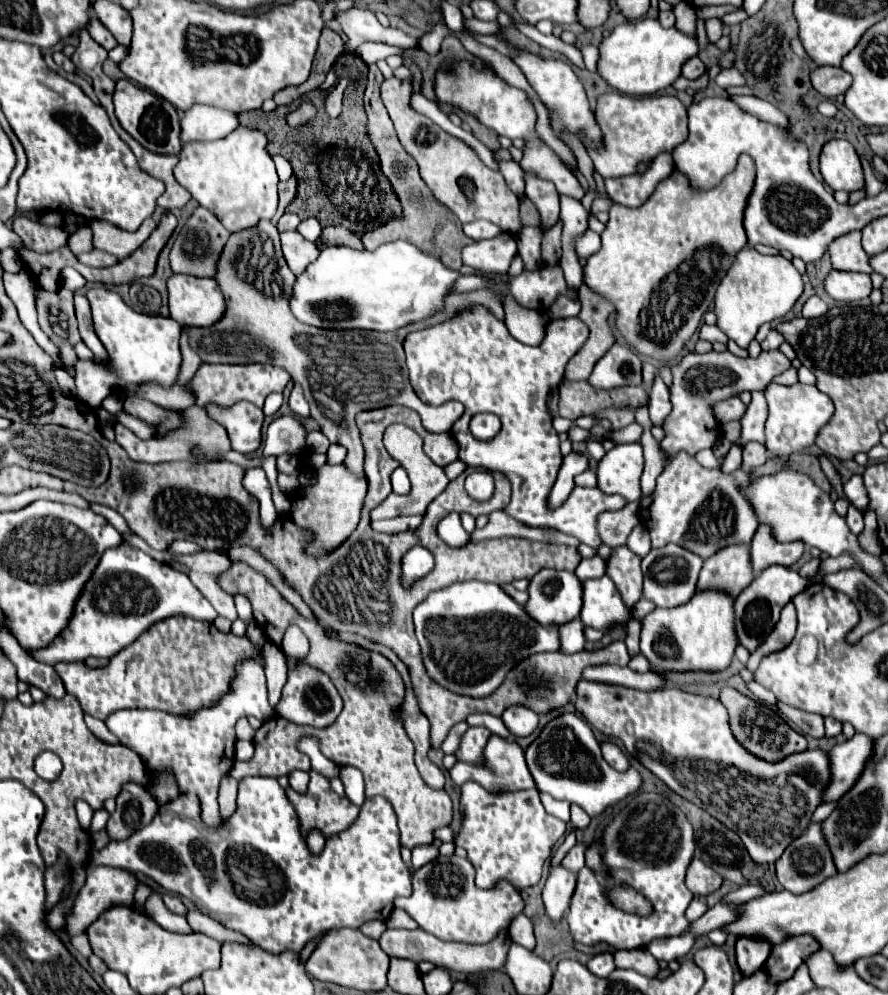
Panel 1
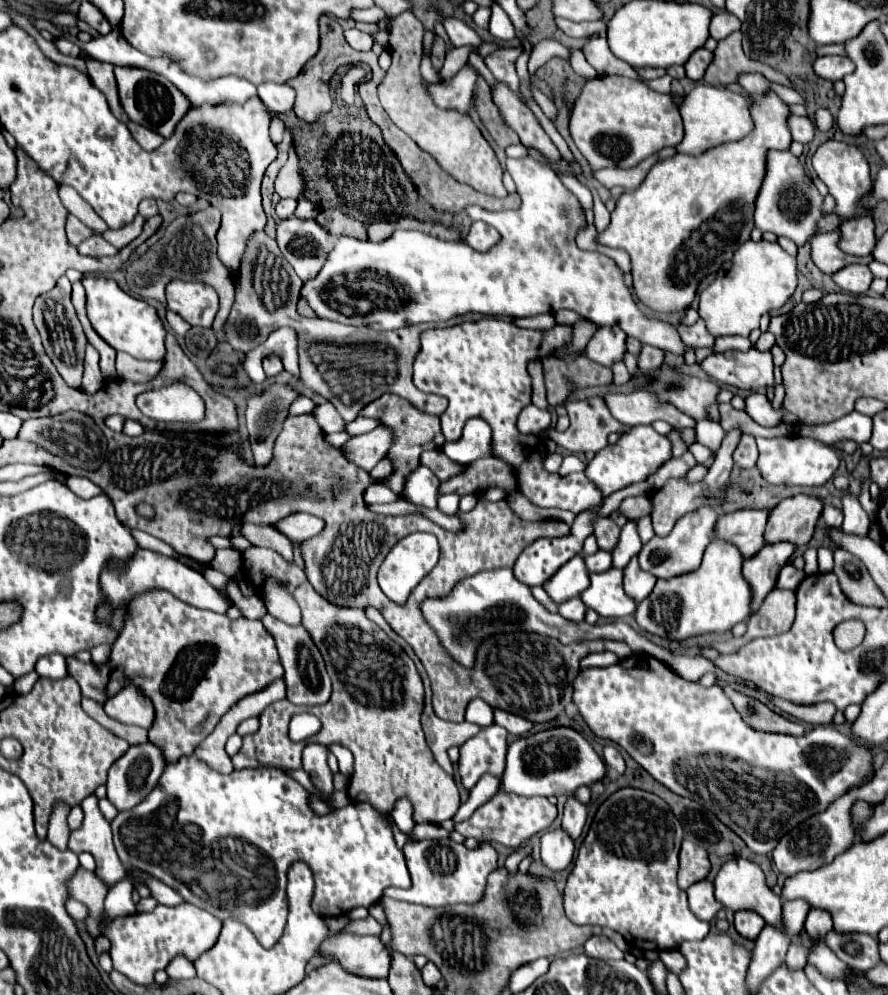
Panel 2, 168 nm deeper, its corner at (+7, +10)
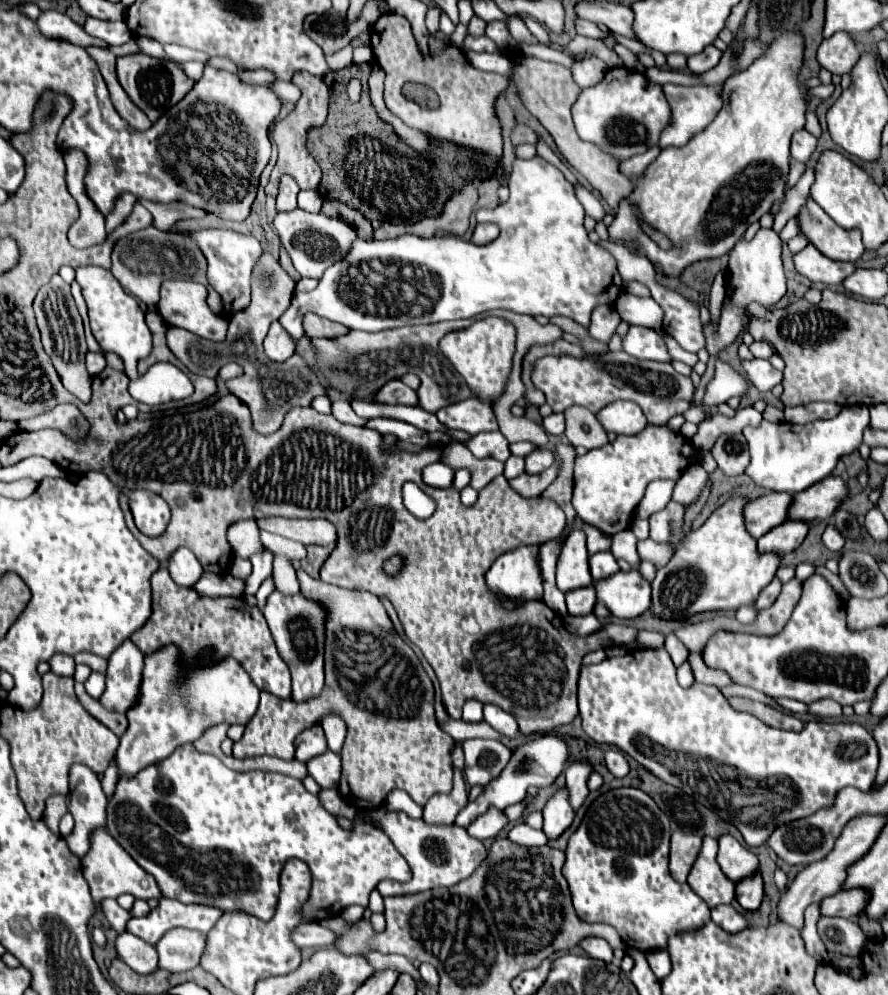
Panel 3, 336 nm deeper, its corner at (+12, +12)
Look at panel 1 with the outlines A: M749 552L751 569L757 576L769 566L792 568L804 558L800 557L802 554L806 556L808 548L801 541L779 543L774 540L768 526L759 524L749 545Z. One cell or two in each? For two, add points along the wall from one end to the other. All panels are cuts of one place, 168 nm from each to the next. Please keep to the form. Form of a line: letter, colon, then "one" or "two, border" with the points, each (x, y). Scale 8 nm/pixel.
A: one

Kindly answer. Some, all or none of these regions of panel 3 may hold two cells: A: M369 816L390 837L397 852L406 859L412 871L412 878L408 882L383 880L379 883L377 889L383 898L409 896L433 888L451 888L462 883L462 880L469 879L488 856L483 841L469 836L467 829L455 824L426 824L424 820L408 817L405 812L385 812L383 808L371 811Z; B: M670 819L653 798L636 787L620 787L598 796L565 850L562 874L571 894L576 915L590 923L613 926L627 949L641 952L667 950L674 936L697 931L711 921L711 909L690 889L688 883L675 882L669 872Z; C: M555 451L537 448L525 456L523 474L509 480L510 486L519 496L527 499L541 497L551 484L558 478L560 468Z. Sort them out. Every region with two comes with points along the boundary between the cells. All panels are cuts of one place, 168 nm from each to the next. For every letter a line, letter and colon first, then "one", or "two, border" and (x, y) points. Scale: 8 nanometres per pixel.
A: one
B: one
C: two, border (556, 465), (534, 474), (524, 471)

